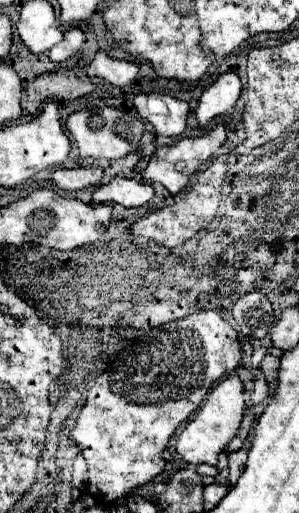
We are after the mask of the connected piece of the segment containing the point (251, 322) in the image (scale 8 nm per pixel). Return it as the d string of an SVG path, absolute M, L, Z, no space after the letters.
M260 292L244 294L232 308L232 316L242 336L264 338L274 324L272 304Z

